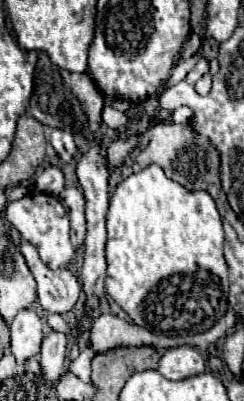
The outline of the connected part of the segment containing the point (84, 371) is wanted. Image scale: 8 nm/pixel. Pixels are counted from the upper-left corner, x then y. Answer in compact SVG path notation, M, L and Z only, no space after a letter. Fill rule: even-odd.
M87 347L85 351L81 351L81 355L69 365L69 371L75 373L81 381L89 383L91 381L91 359L95 357L95 351L91 347Z

